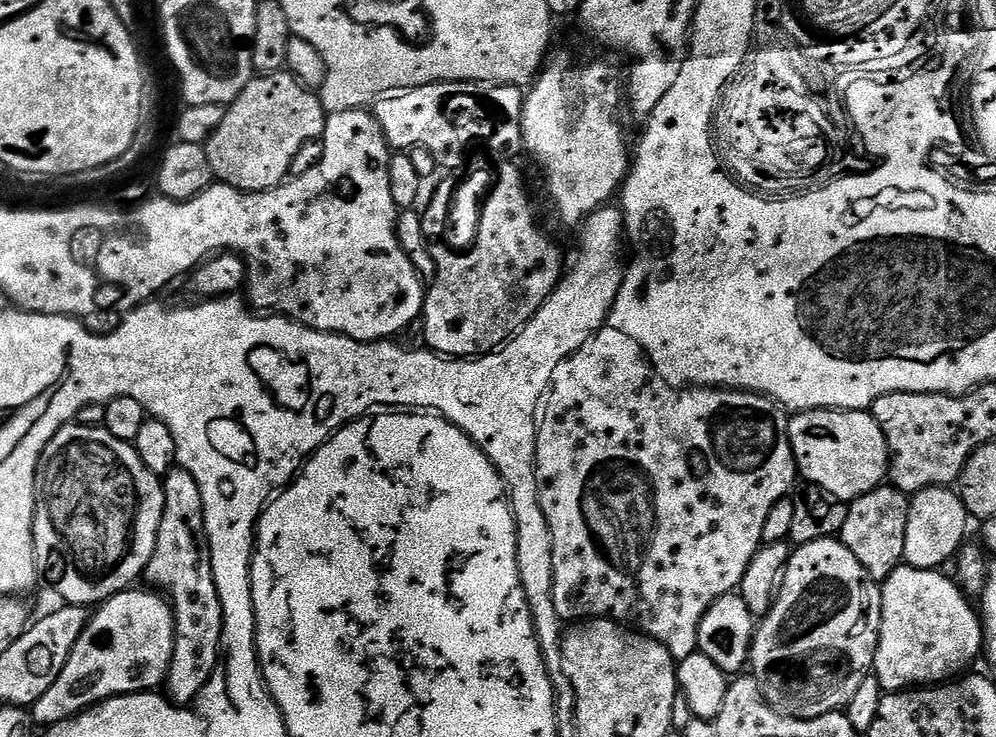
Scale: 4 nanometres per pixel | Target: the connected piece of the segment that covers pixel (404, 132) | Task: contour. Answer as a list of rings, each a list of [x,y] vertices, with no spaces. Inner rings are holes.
[[[427,84],[421,88],[409,88],[395,94],[385,94],[375,101],[374,115],[382,134],[388,139],[389,149],[411,150],[425,148],[434,154],[437,165],[444,166],[451,152],[460,152],[464,144],[477,140],[485,144],[492,154],[500,154],[503,148],[510,151],[521,151],[522,133],[520,119],[524,109],[524,96],[516,86],[499,84]]]

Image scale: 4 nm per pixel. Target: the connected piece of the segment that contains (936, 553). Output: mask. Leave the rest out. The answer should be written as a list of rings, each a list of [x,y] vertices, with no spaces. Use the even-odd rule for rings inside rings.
[[[951,487],[927,488],[917,492],[909,499],[908,517],[906,518],[906,546],[904,547],[903,563],[909,568],[931,568],[933,570],[943,569],[944,563],[951,561],[959,553],[965,543],[964,535],[968,532],[970,517],[959,495]]]

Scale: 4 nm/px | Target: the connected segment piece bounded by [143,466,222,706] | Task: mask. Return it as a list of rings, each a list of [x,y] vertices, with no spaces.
[[[177,466],[162,477],[162,483],[162,522],[158,526],[154,554],[143,579],[149,580],[153,589],[163,593],[172,606],[176,633],[174,654],[168,667],[166,695],[173,704],[188,706],[199,697],[206,682],[210,682],[210,674],[214,674],[214,666],[220,660],[222,602],[218,602],[218,590],[214,586],[210,566],[208,539],[204,536],[202,490],[198,490],[198,482],[194,482],[185,468]]]

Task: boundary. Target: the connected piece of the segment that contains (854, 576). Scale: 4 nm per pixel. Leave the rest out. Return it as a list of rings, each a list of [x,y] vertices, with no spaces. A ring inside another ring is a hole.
[[[839,539],[801,544],[793,551],[772,608],[757,623],[752,637],[750,672],[758,682],[764,701],[775,712],[809,720],[847,709],[850,698],[854,698],[865,674],[873,671],[876,662],[882,618],[880,590],[881,585],[868,575],[858,558]]]

